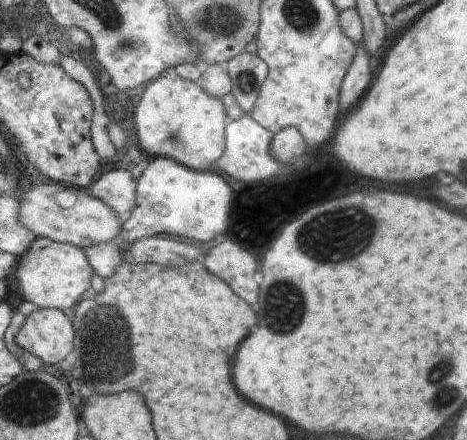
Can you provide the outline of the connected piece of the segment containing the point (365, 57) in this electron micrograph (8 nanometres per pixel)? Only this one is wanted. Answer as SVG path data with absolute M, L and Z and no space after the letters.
M360 41L359 53L354 58L350 72L344 78L343 101L340 102L340 106L343 107L345 113L352 110L364 96L370 82L372 82L372 78L370 78L370 54Z

